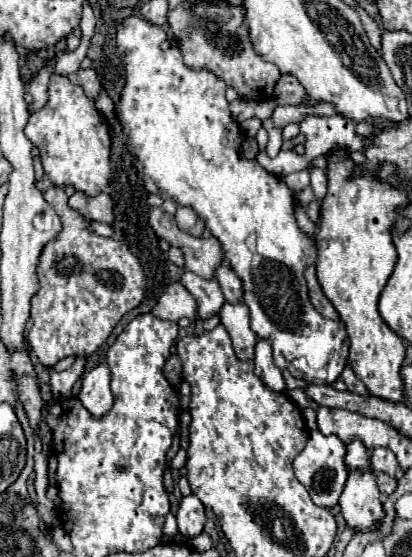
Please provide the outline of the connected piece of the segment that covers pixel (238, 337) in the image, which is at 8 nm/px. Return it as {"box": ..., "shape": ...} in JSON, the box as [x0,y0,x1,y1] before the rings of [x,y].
{"box":[220,302,258,360],"shape":[[[226,302],[224,308],[220,310],[220,324],[230,334],[236,356],[240,360],[252,360],[258,336],[250,328],[248,306],[246,304],[228,304]]]}

